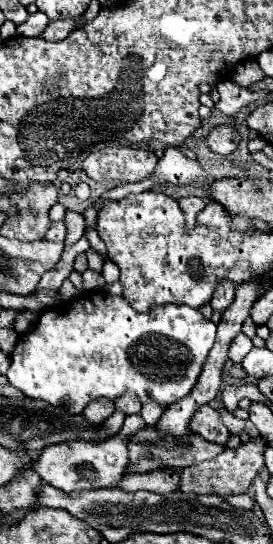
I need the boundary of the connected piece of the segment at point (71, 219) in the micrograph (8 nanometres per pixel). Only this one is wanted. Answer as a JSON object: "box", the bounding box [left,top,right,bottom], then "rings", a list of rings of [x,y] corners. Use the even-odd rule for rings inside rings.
{"box":[64,211,86,245],"rings":[[[68,211],[66,217],[64,217],[64,225],[68,227],[68,237],[66,237],[64,245],[72,245],[72,243],[76,243],[84,235],[86,223],[84,223],[84,217],[80,213]]]}

